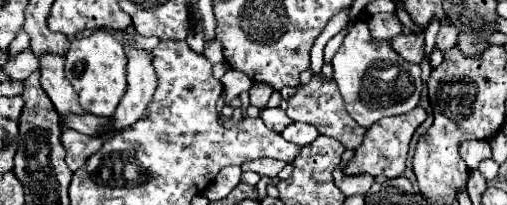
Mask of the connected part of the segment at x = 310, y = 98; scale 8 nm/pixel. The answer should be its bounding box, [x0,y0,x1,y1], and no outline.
[287,74,365,150]

